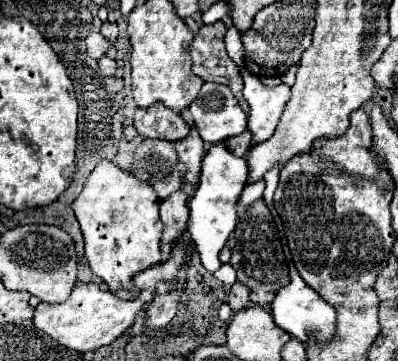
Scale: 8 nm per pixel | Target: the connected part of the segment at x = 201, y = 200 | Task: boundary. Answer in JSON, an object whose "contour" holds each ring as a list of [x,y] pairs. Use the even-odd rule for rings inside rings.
{"contour":[[[223,142],[219,144],[213,144],[211,150],[205,154],[203,158],[203,170],[201,170],[201,178],[199,178],[199,186],[197,186],[197,192],[195,196],[191,198],[191,218],[189,218],[189,228],[187,228],[187,234],[189,234],[189,240],[191,244],[195,246],[195,250],[199,252],[201,256],[201,262],[203,266],[209,270],[209,272],[215,272],[219,270],[221,262],[219,262],[219,250],[225,246],[229,234],[235,230],[235,224],[237,224],[237,202],[239,202],[239,208],[247,210],[247,206],[251,202],[255,202],[261,194],[263,194],[263,200],[267,202],[275,223],[283,223],[273,204],[273,192],[277,188],[277,182],[279,182],[279,166],[271,168],[271,172],[267,172],[263,178],[267,182],[267,188],[265,188],[265,182],[259,180],[251,186],[245,188],[245,182],[247,182],[247,176],[249,176],[249,168],[247,168],[247,160],[245,158],[239,158],[235,154],[231,154]]]}

